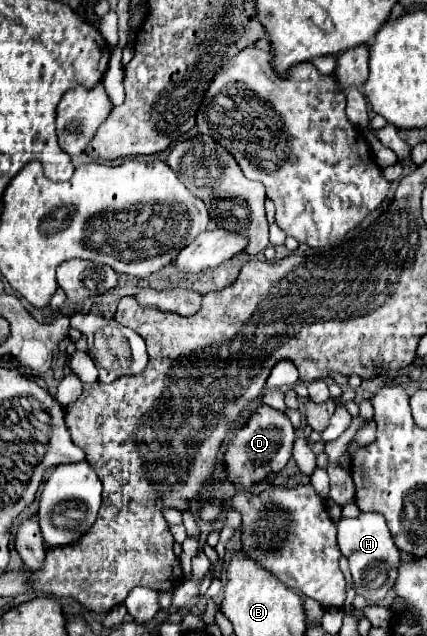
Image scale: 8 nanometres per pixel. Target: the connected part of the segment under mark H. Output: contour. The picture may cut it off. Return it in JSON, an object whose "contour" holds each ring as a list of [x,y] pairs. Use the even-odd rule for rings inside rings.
{"contour":[[[360,514],[358,518],[342,518],[338,522],[338,546],[340,552],[348,558],[350,562],[350,572],[356,582],[356,592],[364,596],[368,602],[380,602],[388,590],[394,586],[398,566],[400,566],[400,550],[396,548],[392,534],[386,526],[386,520],[380,514]],[[378,566],[380,574],[386,576],[384,584],[366,584],[366,570]]]}

